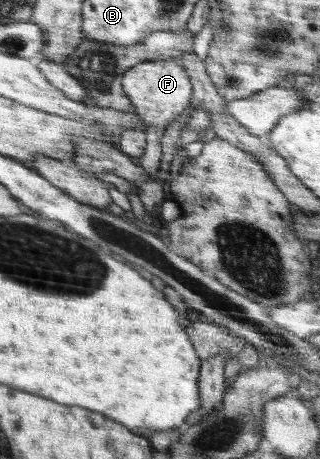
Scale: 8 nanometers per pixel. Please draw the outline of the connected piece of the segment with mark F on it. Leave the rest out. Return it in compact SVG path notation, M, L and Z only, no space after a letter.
M176 60L145 61L123 73L122 89L131 99L136 116L146 127L145 152L136 161L151 177L156 177L159 172L163 156L161 152L163 132L180 116L179 112L183 112L189 106L191 83L186 70L183 70L183 66L179 66Z

